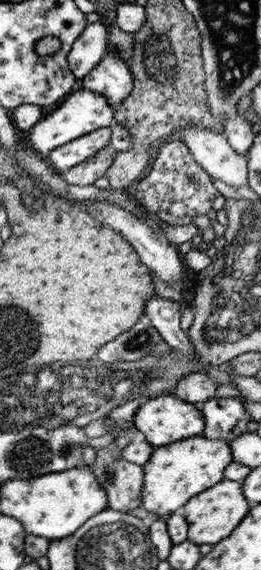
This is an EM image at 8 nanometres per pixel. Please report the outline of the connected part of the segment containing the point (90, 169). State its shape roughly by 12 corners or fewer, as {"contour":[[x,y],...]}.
{"contour":[[111,144],[90,161],[61,172],[74,189],[94,185],[113,163]]}

